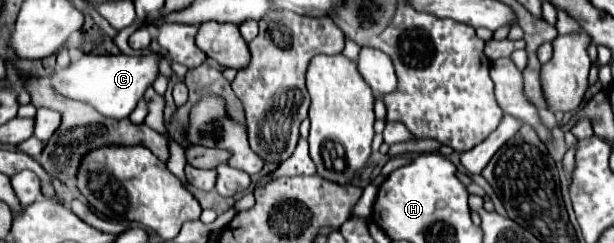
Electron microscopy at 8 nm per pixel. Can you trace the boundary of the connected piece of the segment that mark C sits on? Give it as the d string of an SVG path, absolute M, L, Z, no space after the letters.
M82 55L66 69L50 75L50 87L60 95L90 103L98 113L112 119L128 117L148 85L158 77L158 55Z

